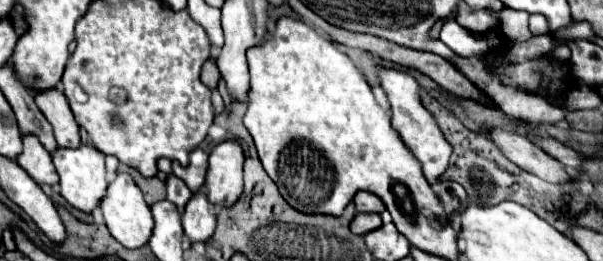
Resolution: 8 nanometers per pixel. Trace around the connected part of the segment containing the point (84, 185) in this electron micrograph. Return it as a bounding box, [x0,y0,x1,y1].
[53,143,107,211]

